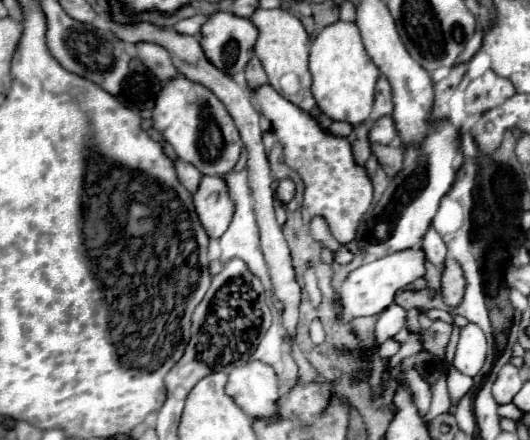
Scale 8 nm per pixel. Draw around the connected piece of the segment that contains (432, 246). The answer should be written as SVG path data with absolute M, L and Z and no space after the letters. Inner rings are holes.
M434 227L428 229L428 233L422 239L420 249L424 251L426 259L438 267L444 267L444 257L446 257L446 245L442 241L442 237L436 233Z

